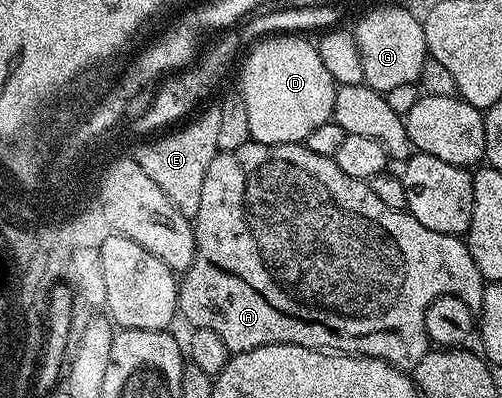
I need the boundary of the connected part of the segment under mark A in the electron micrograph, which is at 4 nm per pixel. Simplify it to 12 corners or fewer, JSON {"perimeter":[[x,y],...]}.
{"perimeter":[[305,142],[219,151],[178,315],[232,353],[427,353],[459,236]]}

